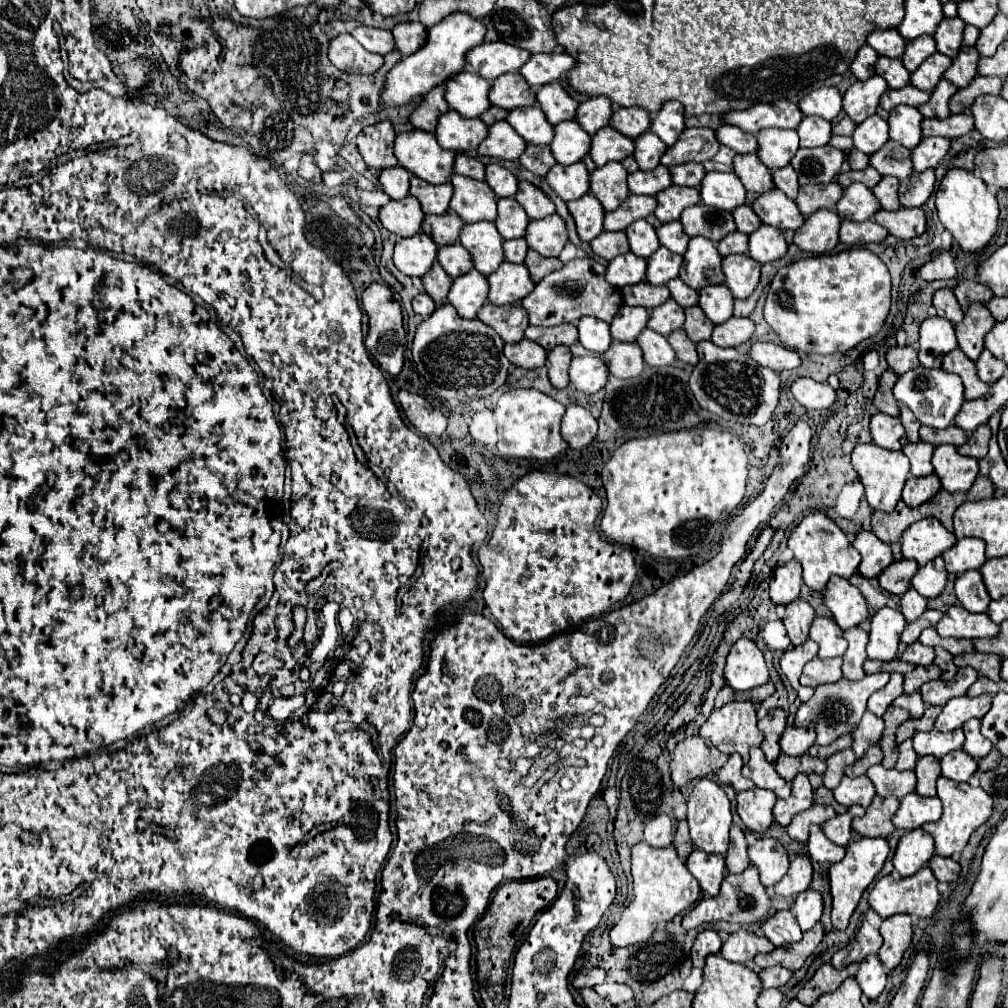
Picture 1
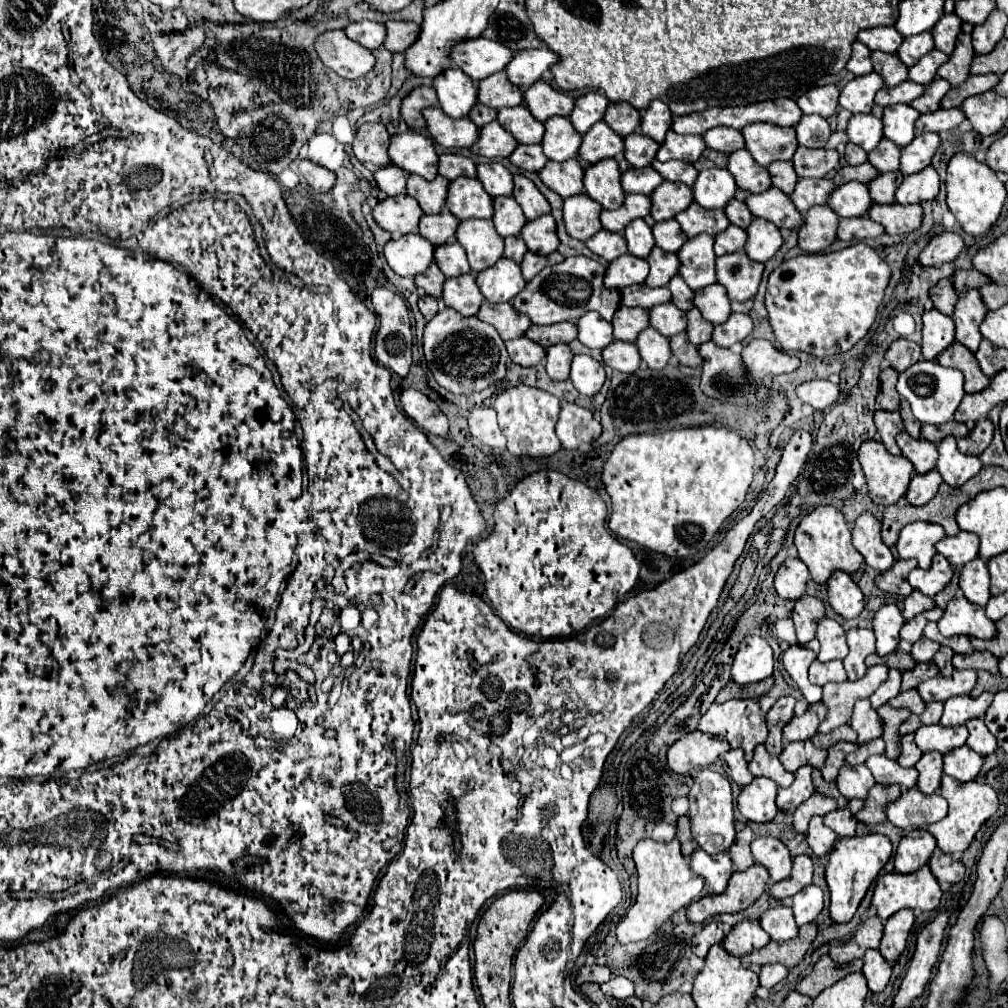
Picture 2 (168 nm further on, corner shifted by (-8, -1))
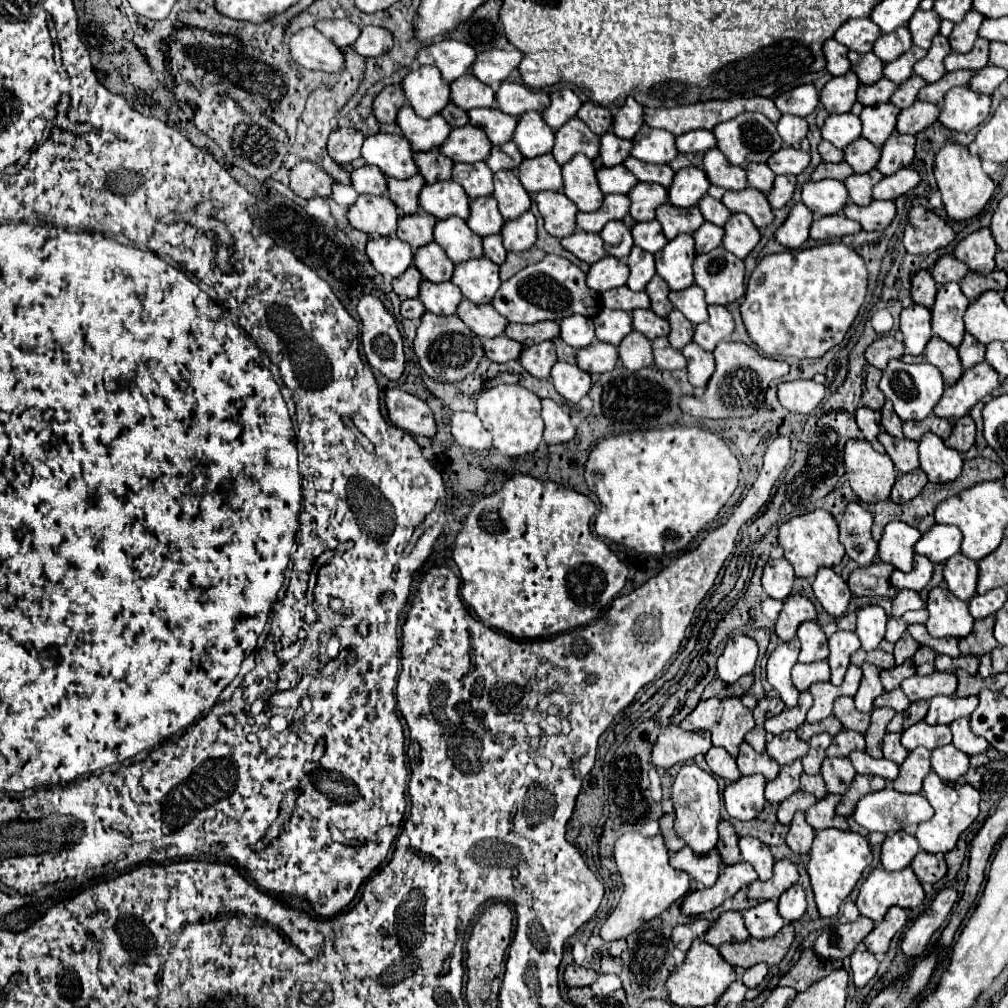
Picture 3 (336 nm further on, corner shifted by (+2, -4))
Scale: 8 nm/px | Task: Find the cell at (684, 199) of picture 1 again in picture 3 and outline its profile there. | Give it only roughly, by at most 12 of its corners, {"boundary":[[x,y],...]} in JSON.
{"boundary":[[638,182],[628,194],[636,222],[654,220],[656,208],[668,202],[668,190]]}

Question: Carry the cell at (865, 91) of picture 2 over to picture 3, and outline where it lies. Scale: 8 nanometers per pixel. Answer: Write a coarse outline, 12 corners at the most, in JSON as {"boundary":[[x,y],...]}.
{"boundary":[[854,72],[822,88],[820,102],[832,114],[846,114],[856,102]]}

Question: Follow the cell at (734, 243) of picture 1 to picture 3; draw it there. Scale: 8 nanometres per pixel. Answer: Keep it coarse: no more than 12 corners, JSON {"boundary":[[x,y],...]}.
{"boundary":[[704,222],[694,234],[696,252],[722,246],[722,228]]}

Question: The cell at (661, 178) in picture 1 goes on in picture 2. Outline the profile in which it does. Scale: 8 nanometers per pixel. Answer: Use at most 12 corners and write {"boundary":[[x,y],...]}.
{"boundary":[[652,167],[628,169],[624,193],[650,195],[664,179]]}

